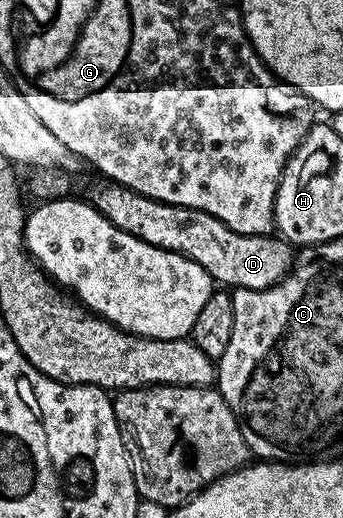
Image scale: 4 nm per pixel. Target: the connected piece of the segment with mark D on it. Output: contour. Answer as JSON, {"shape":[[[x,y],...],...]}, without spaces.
{"shape":[[[105,183],[91,196],[95,206],[112,225],[159,247],[199,263],[203,271],[221,287],[233,289],[266,289],[279,283],[295,264],[295,249],[288,241],[277,235],[252,237],[231,231],[215,215],[182,205],[172,205],[151,199],[125,185]]]}

